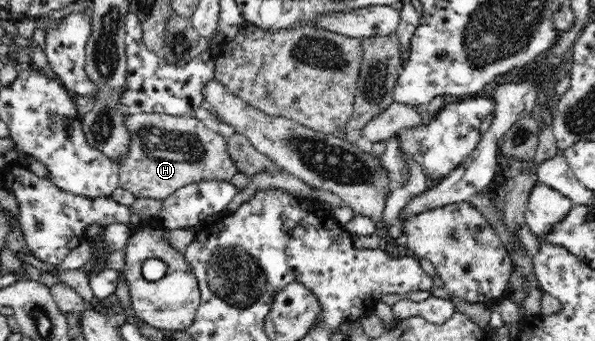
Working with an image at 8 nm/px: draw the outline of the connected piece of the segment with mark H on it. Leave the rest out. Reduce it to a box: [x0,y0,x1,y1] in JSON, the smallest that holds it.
[119,112,240,200]

